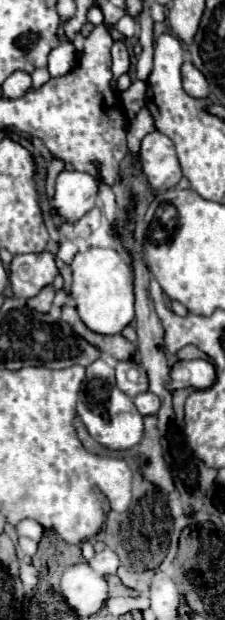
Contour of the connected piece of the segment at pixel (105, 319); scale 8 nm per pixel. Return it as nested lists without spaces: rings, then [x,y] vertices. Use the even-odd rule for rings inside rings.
[[[88,248],[86,252],[78,252],[70,264],[72,268],[72,298],[76,302],[76,310],[82,318],[82,322],[96,334],[120,334],[124,326],[128,326],[134,318],[134,278],[130,262],[112,248]]]

